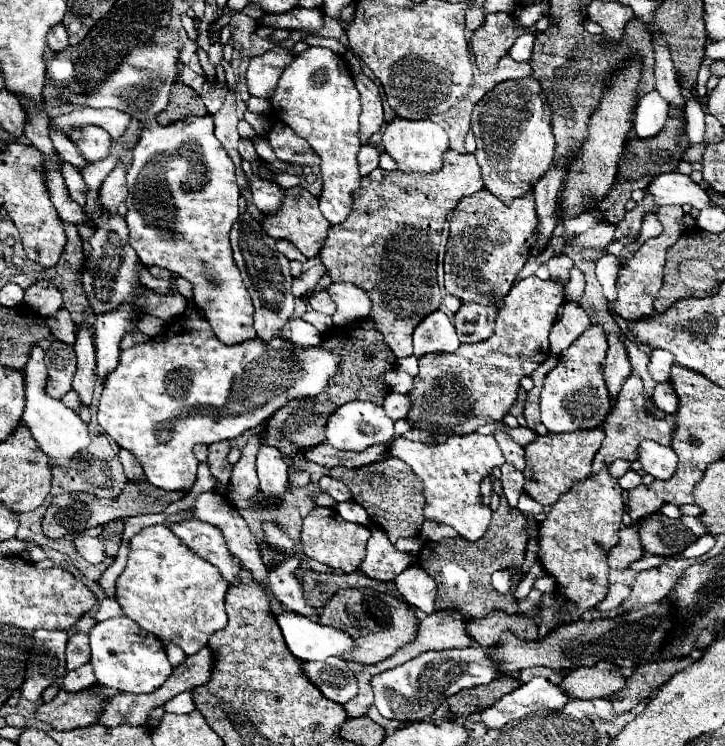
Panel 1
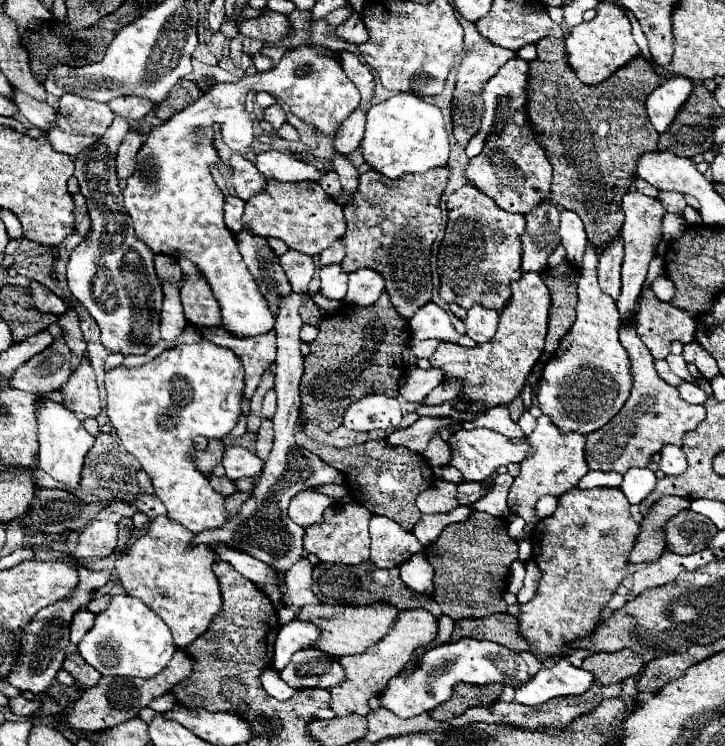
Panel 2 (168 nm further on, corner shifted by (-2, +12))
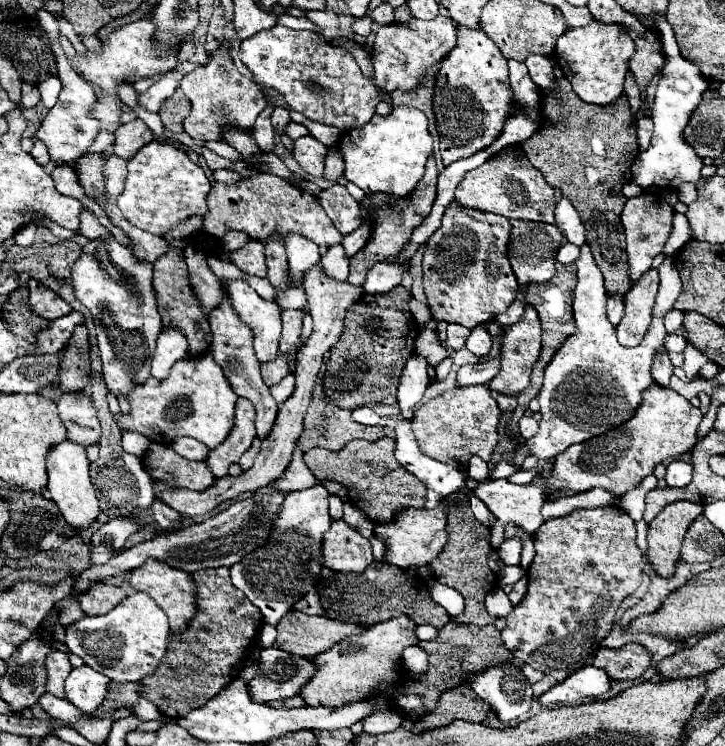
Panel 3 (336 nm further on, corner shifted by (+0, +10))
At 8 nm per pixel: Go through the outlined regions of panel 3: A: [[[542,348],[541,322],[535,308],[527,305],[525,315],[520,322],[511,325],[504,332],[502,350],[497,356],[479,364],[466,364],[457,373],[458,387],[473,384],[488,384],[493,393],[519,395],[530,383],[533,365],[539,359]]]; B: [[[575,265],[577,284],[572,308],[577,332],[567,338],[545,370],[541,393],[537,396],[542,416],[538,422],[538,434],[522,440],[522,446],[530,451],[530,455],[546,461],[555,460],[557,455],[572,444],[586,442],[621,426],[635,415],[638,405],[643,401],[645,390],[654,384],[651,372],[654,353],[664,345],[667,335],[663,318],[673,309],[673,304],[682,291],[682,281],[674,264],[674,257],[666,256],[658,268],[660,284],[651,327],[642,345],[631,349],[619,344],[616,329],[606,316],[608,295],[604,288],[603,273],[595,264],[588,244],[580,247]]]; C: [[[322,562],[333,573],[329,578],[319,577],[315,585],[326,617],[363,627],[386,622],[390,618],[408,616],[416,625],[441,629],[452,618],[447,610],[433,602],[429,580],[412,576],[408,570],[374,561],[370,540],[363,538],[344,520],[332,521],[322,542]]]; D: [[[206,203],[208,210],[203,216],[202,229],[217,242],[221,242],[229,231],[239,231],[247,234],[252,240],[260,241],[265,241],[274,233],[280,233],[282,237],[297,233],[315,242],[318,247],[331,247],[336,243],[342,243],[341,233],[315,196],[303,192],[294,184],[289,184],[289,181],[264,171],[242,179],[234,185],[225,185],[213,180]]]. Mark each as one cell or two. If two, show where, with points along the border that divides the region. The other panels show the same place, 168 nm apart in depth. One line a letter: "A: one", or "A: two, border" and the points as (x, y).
A: two, border (501, 350), (500, 366), (488, 383)
B: one
C: two, border (373, 560), (360, 572), (333, 571)
D: one

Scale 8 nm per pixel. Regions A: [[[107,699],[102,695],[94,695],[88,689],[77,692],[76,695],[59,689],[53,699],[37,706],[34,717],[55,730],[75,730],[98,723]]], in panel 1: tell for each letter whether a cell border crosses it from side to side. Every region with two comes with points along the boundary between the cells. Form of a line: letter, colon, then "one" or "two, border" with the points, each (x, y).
A: one

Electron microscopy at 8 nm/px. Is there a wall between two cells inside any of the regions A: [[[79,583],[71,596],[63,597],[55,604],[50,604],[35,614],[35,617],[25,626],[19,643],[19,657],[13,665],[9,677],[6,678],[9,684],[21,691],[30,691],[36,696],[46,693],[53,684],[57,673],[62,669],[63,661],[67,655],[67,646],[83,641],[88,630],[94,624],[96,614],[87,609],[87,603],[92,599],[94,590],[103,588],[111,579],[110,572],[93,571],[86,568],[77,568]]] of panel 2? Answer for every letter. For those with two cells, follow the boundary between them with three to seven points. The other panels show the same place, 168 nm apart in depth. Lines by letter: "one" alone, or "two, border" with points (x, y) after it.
A: two, border (85, 607), (81, 607), (72, 616), (69, 627), (70, 641)

